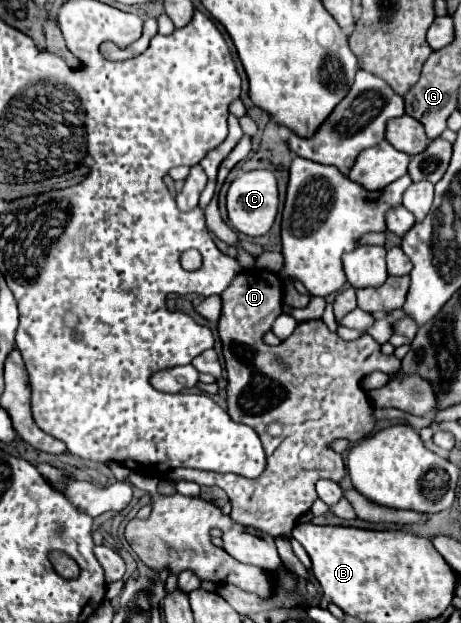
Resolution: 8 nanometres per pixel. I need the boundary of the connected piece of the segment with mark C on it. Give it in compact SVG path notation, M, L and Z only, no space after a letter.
M252 170L240 174L228 188L226 210L228 210L228 222L234 230L246 236L264 236L272 228L272 222L278 212L278 190L274 174L270 170Z

